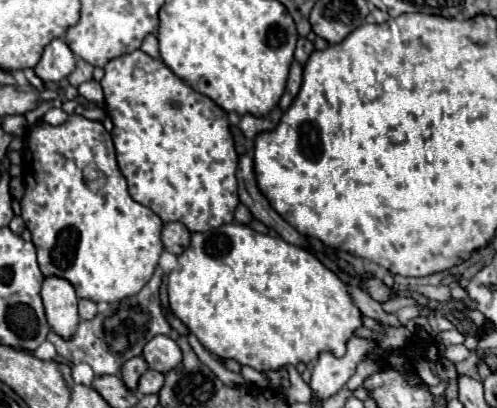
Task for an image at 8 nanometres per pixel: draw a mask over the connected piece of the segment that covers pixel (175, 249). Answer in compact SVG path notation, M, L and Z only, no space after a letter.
M168 222L164 224L164 230L162 230L162 242L164 242L164 248L176 256L180 256L180 252L184 252L184 248L188 248L190 244L190 230L184 228L184 224L180 222Z

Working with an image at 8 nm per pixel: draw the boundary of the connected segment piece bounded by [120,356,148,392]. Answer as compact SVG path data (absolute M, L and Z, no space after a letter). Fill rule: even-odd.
M136 356L128 362L124 362L124 368L120 368L122 372L122 380L124 380L124 386L130 390L130 392L136 392L136 384L140 380L140 376L148 370L148 364L144 362L142 356Z

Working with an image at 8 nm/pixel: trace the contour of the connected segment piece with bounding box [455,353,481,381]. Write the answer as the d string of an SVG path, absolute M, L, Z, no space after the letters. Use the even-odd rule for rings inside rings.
M472 353L472 354L473 355L470 355L467 361L456 363L455 364L456 370L458 370L459 374L471 376L472 378L481 381L481 378L478 374L478 370L476 367L476 364L479 360L479 355L477 353Z

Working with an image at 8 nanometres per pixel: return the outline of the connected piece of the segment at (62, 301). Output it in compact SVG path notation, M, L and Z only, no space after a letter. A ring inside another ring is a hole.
M46 276L40 294L46 308L46 320L52 330L64 338L70 338L80 322L76 308L78 296L72 284L60 276Z

